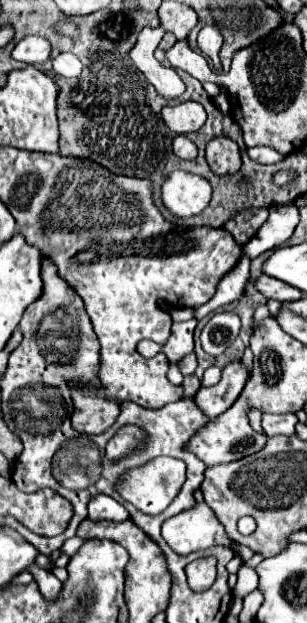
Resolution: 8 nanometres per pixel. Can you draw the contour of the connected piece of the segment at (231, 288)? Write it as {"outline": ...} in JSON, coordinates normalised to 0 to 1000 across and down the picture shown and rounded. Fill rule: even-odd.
{"outline":[[[792,411],[785,421],[713,453],[700,475],[674,488],[635,494],[635,514],[661,514],[674,504],[700,501],[707,494],[779,482],[798,472],[798,459],[818,449],[811,437],[818,437],[818,417],[805,411]]]}

